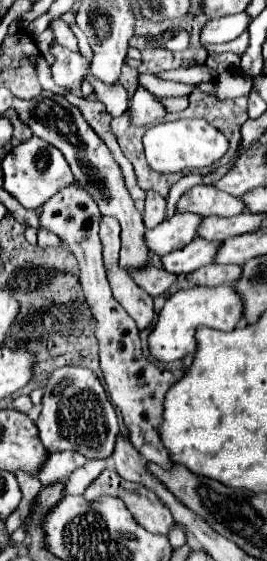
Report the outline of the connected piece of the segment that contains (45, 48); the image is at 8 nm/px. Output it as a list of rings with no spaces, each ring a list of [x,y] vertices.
[[[47,27],[47,31],[43,31],[43,35],[39,35],[39,39],[37,39],[37,47],[39,47],[39,51],[49,53],[49,47],[51,47],[51,43],[53,43],[53,41],[55,41],[53,29],[51,29],[51,27]]]

